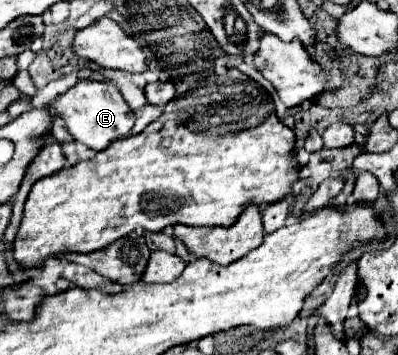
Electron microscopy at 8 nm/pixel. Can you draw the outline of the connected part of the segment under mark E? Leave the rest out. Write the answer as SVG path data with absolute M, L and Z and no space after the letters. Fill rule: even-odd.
M79 80L71 90L61 94L53 106L53 116L59 116L65 120L65 126L69 134L77 140L93 148L95 152L105 150L111 142L127 138L131 134L131 128L135 124L135 114L123 100L121 92L113 82L91 82L91 80Z

